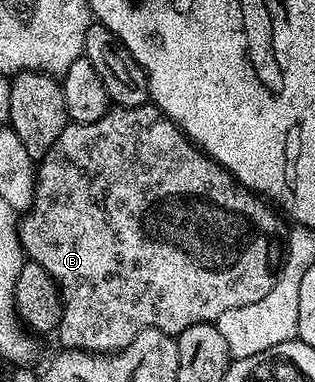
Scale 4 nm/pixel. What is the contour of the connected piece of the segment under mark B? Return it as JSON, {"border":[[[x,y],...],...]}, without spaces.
{"border":[[[151,102],[141,107],[109,109],[93,123],[69,122],[54,141],[52,148],[39,160],[36,169],[34,201],[19,220],[21,248],[29,260],[42,265],[60,288],[62,317],[58,328],[60,347],[70,351],[115,353],[121,351],[142,329],[153,327],[170,336],[181,335],[190,325],[215,321],[226,309],[238,309],[254,301],[262,301],[270,293],[274,268],[282,255],[281,216],[261,196],[240,186],[225,167],[220,167],[205,155],[179,127],[169,121]]]}

